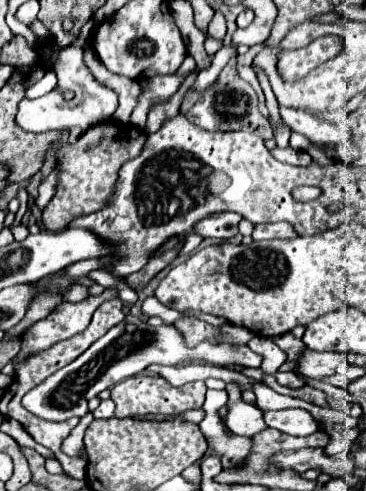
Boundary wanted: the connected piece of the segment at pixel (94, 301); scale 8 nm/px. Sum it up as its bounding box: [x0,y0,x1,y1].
[18,288,116,360]

